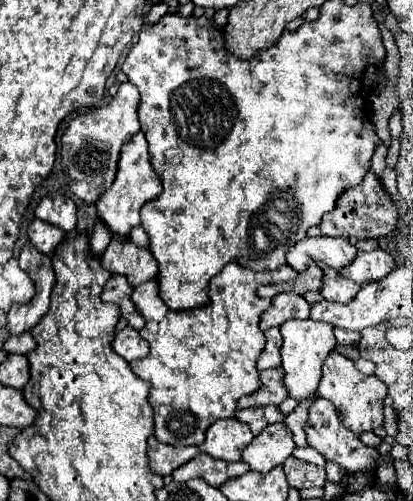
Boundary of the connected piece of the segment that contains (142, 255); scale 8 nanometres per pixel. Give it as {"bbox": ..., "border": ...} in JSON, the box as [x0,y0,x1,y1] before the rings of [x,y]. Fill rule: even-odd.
{"bbox":[102,234,158,288],"border":[[[112,234],[112,242],[102,254],[102,266],[112,274],[124,274],[132,288],[158,276],[158,264],[152,252],[118,234]]]}

